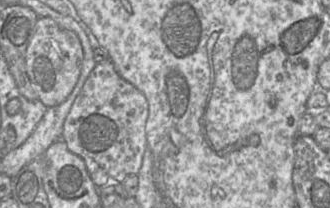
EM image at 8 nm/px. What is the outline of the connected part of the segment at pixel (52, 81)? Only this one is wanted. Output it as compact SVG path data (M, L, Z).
M39 17L26 49L26 72L37 99L47 108L62 103L75 87L84 53L76 34L48 17Z

